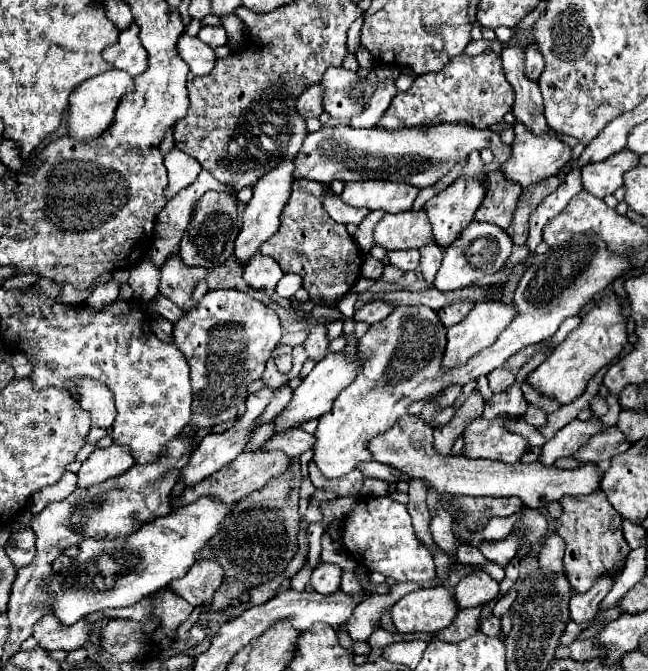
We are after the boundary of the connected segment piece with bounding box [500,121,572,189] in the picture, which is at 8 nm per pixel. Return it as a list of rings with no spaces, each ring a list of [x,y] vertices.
[[[516,121],[512,127],[516,133],[514,143],[512,143],[512,161],[508,161],[508,165],[502,165],[500,169],[508,179],[520,183],[522,189],[550,175],[556,175],[572,159],[572,147],[566,141],[562,141],[554,129],[548,129],[542,135],[536,135],[520,121]]]

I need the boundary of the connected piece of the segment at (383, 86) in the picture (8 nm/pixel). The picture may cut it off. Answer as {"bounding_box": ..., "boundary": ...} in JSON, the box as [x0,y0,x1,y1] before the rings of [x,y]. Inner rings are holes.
{"bounding_box":[350,81,396,127],"boundary":[[[392,81],[386,83],[378,83],[374,89],[374,95],[370,97],[370,101],[366,103],[364,111],[356,117],[350,119],[352,127],[376,127],[378,121],[382,119],[382,115],[386,113],[392,97],[396,95],[396,87]]]}

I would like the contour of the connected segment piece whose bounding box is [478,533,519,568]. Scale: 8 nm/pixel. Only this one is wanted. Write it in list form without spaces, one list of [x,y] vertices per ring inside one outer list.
[[[509,534],[505,539],[498,541],[483,541],[479,550],[489,561],[494,561],[505,568],[515,557],[519,547],[519,538],[515,534]]]

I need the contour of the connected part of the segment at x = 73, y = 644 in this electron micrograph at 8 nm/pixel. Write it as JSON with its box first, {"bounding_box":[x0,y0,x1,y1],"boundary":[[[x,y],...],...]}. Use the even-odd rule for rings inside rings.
{"bounding_box":[32,615,90,651],"boundary":[[[44,615],[36,625],[32,637],[38,641],[42,649],[64,649],[64,651],[74,651],[80,649],[90,635],[90,623],[84,619],[78,621],[76,625],[64,627],[56,617]]]}

